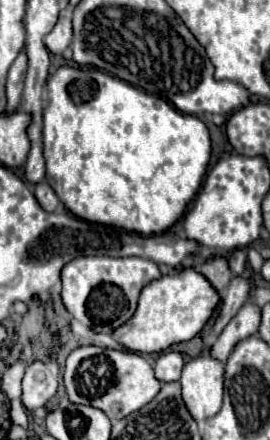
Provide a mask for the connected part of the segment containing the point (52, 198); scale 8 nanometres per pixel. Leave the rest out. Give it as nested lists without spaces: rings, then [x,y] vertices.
[[[44,181],[44,183],[38,183],[38,185],[34,187],[34,195],[36,195],[38,203],[42,205],[42,209],[46,209],[46,211],[56,211],[60,199],[58,199],[58,195],[54,193],[54,189],[52,189],[46,181]]]

